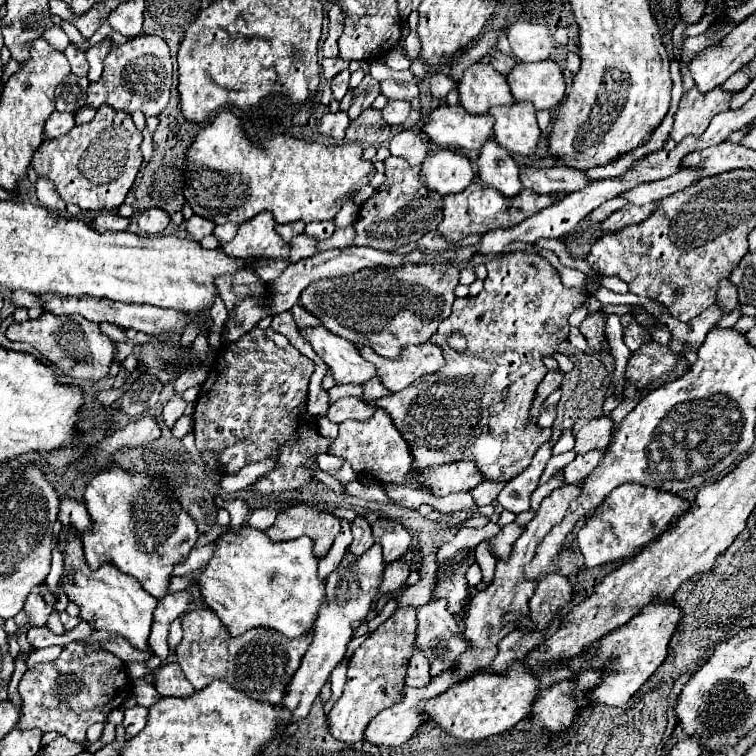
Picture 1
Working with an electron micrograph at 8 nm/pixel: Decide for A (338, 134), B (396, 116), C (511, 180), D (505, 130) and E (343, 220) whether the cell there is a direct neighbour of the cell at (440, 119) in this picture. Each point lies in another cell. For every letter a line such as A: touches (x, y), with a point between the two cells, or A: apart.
A: apart
B: apart
C: touches (484, 143)
D: touches (493, 124)
E: apart

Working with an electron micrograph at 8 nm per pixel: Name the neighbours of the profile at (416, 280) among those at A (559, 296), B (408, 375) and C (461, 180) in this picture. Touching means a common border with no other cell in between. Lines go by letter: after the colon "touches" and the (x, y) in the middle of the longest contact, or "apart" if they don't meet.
A: touches (444, 319)
B: touches (388, 357)
C: apart

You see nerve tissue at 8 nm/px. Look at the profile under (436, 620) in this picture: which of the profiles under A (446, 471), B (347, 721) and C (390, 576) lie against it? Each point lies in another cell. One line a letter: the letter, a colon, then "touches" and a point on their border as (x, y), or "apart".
A: apart
B: touches (416, 626)
C: apart

